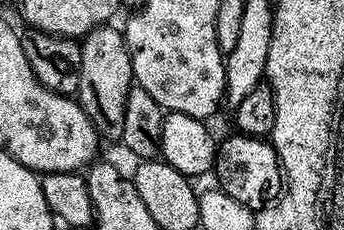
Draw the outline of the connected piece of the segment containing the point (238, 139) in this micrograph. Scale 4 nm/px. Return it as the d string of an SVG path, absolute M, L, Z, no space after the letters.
M234 134L227 141L218 145L215 154L213 176L216 176L218 187L243 206L252 210L266 208L279 199L285 188L285 177L279 167L279 156L275 147L266 139Z

